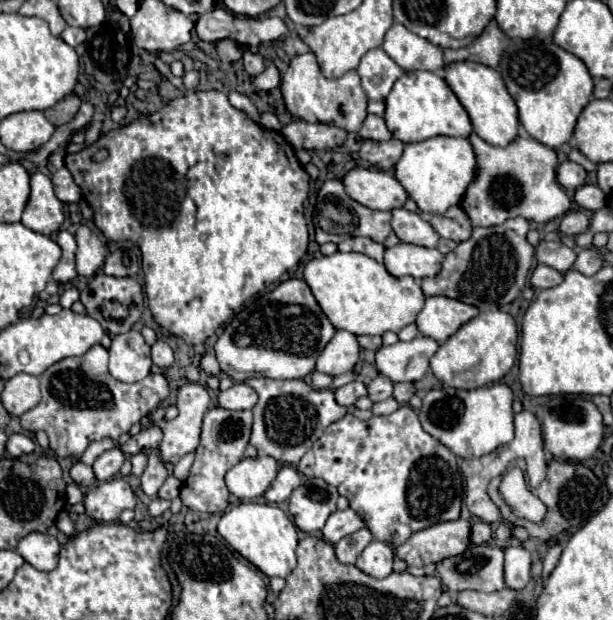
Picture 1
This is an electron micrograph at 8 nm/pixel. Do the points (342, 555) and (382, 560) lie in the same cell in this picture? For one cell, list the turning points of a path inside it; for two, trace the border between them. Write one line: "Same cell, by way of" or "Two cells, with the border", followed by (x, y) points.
Two cells, with the border (355, 565), (356, 561), (359, 559), (359, 556), (362, 554), (362, 551), (364, 551), (364, 549), (373, 540)

